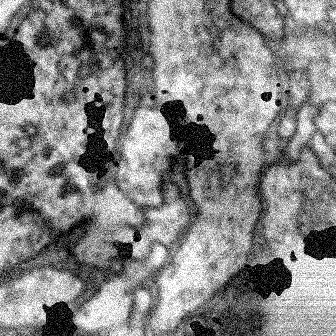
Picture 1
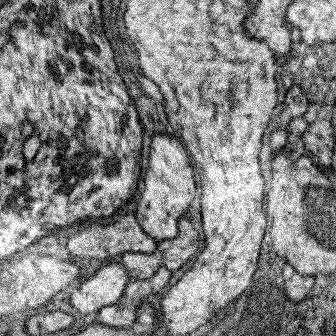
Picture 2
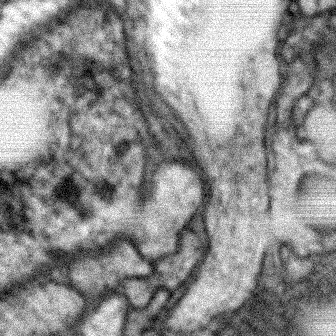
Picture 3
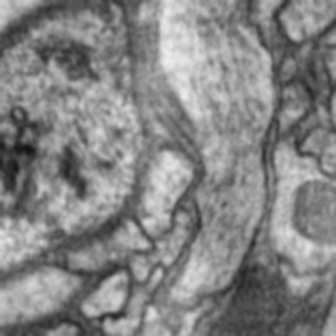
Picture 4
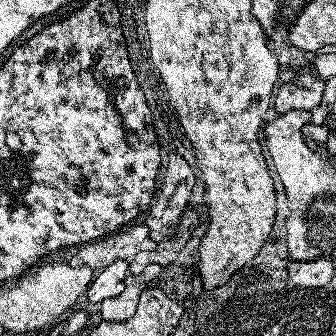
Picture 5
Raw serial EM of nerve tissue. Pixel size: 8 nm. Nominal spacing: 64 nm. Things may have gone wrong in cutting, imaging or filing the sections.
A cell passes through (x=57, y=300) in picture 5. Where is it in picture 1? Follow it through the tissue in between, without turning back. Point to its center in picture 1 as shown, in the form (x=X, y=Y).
(x=30, y=301)

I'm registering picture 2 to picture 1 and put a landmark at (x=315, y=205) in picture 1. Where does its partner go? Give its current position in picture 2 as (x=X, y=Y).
(x=322, y=211)

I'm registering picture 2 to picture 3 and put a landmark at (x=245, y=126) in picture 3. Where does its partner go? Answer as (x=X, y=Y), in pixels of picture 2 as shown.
(x=226, y=104)

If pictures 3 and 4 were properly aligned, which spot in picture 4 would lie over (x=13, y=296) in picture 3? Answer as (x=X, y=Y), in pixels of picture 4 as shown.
(x=2, y=279)

